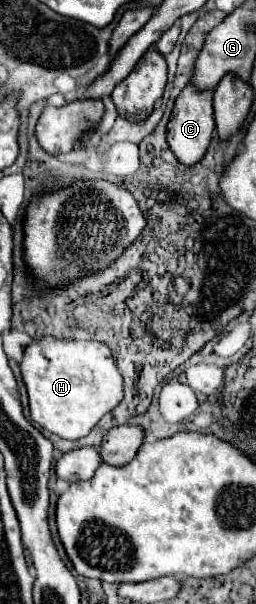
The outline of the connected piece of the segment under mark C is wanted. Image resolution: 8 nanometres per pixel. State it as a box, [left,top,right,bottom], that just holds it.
[167,85,215,165]

